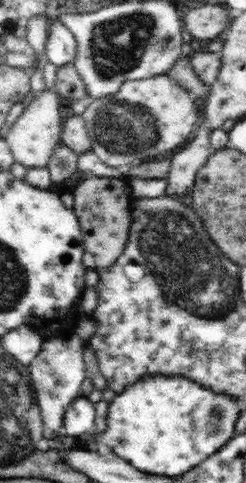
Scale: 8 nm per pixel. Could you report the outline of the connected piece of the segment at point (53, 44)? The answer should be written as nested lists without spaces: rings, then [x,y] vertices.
[[[49,16],[45,45],[48,61],[56,66],[72,64],[74,53],[76,53],[74,34],[56,17]]]

